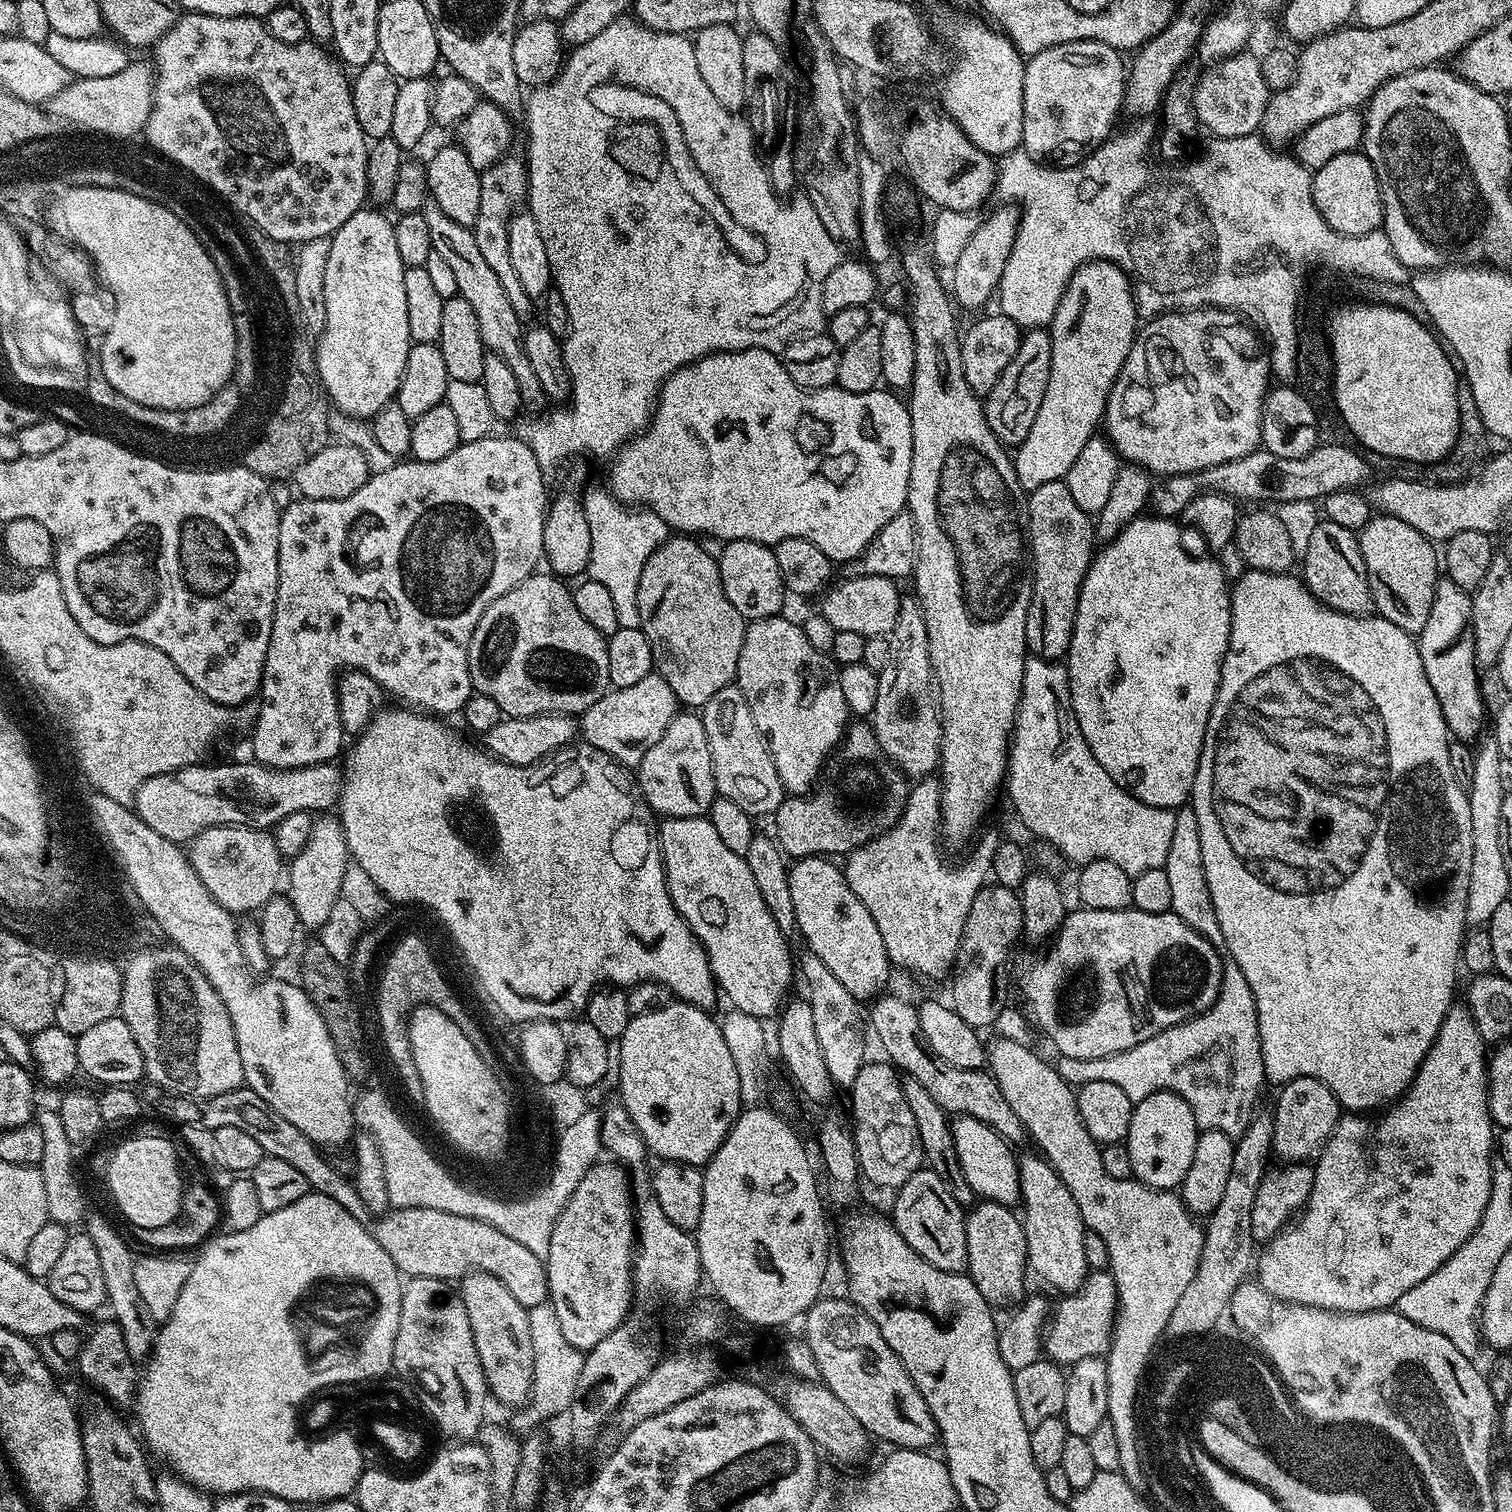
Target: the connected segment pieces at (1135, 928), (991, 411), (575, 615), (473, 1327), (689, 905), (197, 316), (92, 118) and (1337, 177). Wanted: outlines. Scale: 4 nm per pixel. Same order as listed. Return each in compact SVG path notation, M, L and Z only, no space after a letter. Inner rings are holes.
M1081 907L1080 912L1069 911L1064 917L1060 931L1052 937L1047 945L1048 953L1040 956L1024 972L1024 977L1020 980L1020 992L1024 995L1022 1008L1030 1017L1031 1023L1057 1048L1060 1056L1070 1058L1106 1058L1115 1052L1130 1050L1130 1046L1138 1046L1138 1042L1146 1042L1154 1034L1158 1034L1167 1028L1173 1028L1184 1020L1191 1020L1194 1016L1199 1016L1207 1008L1211 1008L1212 1003L1220 996L1220 983L1224 977L1226 967L1225 961L1220 961L1220 956L1216 953L1217 945L1211 940L1207 940L1202 934L1198 934L1182 918L1178 918L1172 911L1162 914L1146 914L1137 908L1123 908L1122 910L1094 910L1093 908Z
M1043 327L1023 333L1018 354L1002 370L998 382L989 390L983 401L986 422L1000 443L1005 446L1018 446L1030 434L1034 418L1038 415L1038 406L1046 394L1046 382L1050 382L1050 358L1052 357L1052 334ZM1012 444L1012 445L1011 445Z
M533 574L528 576L518 586L514 586L514 590L502 594L502 598L494 601L486 610L486 614L482 614L482 618L474 630L474 638L470 638L468 665L470 666L472 687L475 691L486 694L486 698L494 698L494 702L498 702L498 706L504 711L505 717L541 716L547 712L582 714L590 706L594 706L594 702L598 702L598 698L602 698L610 691L610 654L608 653L606 637L598 634L598 630L594 630L594 626L590 626L590 622L586 622L586 618L582 618L581 612L578 611L578 606L574 606L574 598L569 585L564 585L567 583L563 579L557 578L552 574L547 574L548 576L540 575Z
M479 1270L470 1272L467 1276L460 1277L458 1281L458 1295L462 1302L462 1306L466 1306L466 1318L470 1318L470 1334L474 1334L474 1346L478 1350L478 1358L480 1359L482 1370L484 1371L484 1381L488 1384L491 1399L493 1401L497 1400L500 1404L518 1404L517 1406L527 1405L535 1372L533 1339L530 1338L529 1309L524 1308L522 1302L518 1302L518 1298L514 1298L514 1294L510 1294L510 1290L506 1290L506 1286L502 1286L502 1282L498 1282L498 1278L494 1278L494 1274L481 1272Z
M707 816L665 819L659 825L658 835L668 893L678 914L688 923L688 929L700 939L700 944L708 953L708 965L719 991L728 995L732 1003L729 1005L737 1012L757 1018L775 1017L790 994L788 987L792 984L792 972L794 976L794 952L792 956L788 949L789 937L778 930L774 914L766 910L766 902L762 902L762 894L754 883L754 874L750 874L750 866L746 866L744 857L734 854L734 850L722 843L722 838Z
M75 186L65 191L62 199L65 201L68 226L72 233L79 237L80 243L87 245L92 255L93 265L98 269L99 275L100 272L104 275L104 280L108 283L109 290L112 291L112 300L116 303L116 313L112 316L112 329L105 334L104 345L98 352L98 359L102 362L102 374L106 378L106 382L110 382L110 386L114 386L114 390L118 390L118 394L126 394L126 398L130 398L142 406L170 411L186 411L205 404L214 393L220 391L231 380L238 363L238 357L236 357L238 339L233 320L234 313L228 304L219 272L215 268L210 254L203 248L202 242L191 232L190 227L180 221L170 209L140 196L140 193L135 190Z
M133 59L126 66L126 70L118 70L118 74L109 74L107 78L76 78L73 79L72 83L68 84L61 92L54 94L54 98L50 98L46 101L47 111L52 112L58 118L66 118L70 125L75 126L77 129L83 130L84 132L95 132L101 136L111 138L132 138L137 134L143 133L145 124L148 123L150 118L150 110L152 109L152 90L154 87L154 68L151 63L143 64L142 61Z
M1363 151L1338 154L1338 158L1330 158L1326 166L1312 172L1312 193L1314 206L1326 218L1326 222L1334 230L1347 236L1361 236L1381 231L1384 223L1384 203L1382 190L1378 182L1378 174Z

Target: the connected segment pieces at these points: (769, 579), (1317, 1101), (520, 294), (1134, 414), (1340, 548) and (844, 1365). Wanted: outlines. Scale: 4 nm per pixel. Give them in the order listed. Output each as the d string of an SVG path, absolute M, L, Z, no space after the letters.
M729 540L721 548L724 549L718 552L718 563L722 590L726 590L726 598L734 602L734 610L738 610L748 622L777 615L783 609L780 607L784 604L786 589L775 551L769 545L749 540Z
M1303 1076L1302 1078L1294 1078L1289 1084L1283 1085L1279 1089L1280 1097L1276 1100L1276 1108L1274 1107L1274 1115L1272 1117L1272 1121L1274 1122L1274 1138L1272 1139L1272 1151L1278 1157L1281 1156L1281 1161L1284 1162L1300 1162L1303 1160L1312 1160L1316 1157L1319 1157L1320 1151L1324 1149L1326 1146L1326 1142L1329 1138L1334 1134L1334 1130L1336 1129L1336 1123L1340 1121L1342 1115L1342 1109L1340 1107L1340 1103L1338 1102L1338 1098L1335 1094L1330 1090L1330 1086L1326 1086L1322 1082L1318 1082L1318 1078L1314 1078L1313 1076Z
M509 154L501 156L498 163L493 168L487 168L486 171L480 173L480 189L482 195L478 197L478 218L476 223L471 225L474 238L478 242L478 250L486 257L486 263L490 266L490 270L494 270L498 282L502 282L502 290L506 290L506 295L510 297L510 306L514 306L514 310L522 318L528 318L534 308L534 302L526 294L526 290L522 290L522 282L518 282L518 274L514 271L514 265L510 263L510 218L525 203L528 194L528 165L523 155L515 156Z
M1193 308L1178 312L1166 312L1149 319L1145 324L1148 325L1145 328L1143 325L1139 329L1130 354L1114 382L1112 393L1108 395L1108 404L1104 408L1102 424L1105 429L1108 427L1106 439L1115 448L1119 459L1145 468L1153 477L1163 478L1187 472L1201 472L1210 466L1218 466L1222 462L1234 462L1234 458L1242 458L1246 454L1257 451L1262 444L1260 427L1264 417L1264 399L1268 397L1270 391L1268 376L1273 375L1269 349L1262 343L1257 329L1227 308Z
M1321 519L1302 555L1304 584L1320 603L1351 616L1366 616L1373 611L1372 591L1368 581L1366 562L1362 558L1357 533L1338 526L1338 522Z
M821 1298L804 1313L802 1325L804 1333L802 1339L808 1344L810 1354L813 1355L814 1362L817 1364L819 1379L862 1422L862 1426L868 1432L869 1437L885 1440L888 1444L896 1444L900 1448L919 1448L921 1450L931 1449L938 1440L936 1423L922 1398L922 1394L914 1386L910 1374L904 1368L904 1363L886 1346L886 1338L874 1326L874 1322L860 1309L857 1304L852 1303L851 1299L827 1300Z

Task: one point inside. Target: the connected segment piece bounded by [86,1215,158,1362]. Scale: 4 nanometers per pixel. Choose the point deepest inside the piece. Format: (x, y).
(139, 1328)

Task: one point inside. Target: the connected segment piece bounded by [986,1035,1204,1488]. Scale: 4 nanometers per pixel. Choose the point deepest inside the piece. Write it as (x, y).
(1154, 1243)

